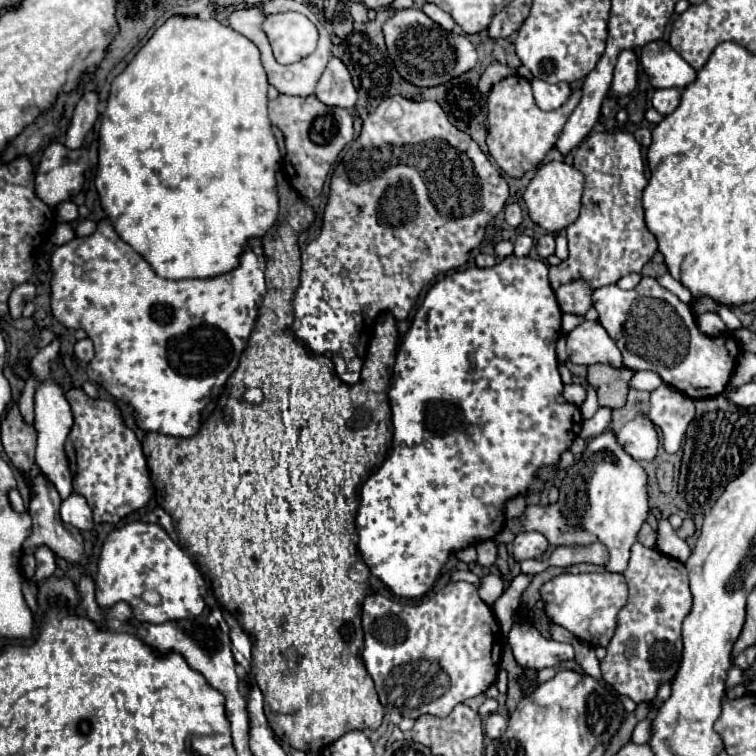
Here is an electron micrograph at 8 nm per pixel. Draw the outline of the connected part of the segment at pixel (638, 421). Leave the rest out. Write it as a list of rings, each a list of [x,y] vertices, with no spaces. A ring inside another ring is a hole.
[[[643,415],[635,417],[623,429],[619,429],[617,441],[637,461],[653,459],[657,455],[657,443],[659,443],[657,431],[653,423]]]

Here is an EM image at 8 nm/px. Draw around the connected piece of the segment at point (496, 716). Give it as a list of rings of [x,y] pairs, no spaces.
[[[491,713],[487,717],[487,723],[485,723],[485,733],[487,733],[487,737],[497,739],[497,737],[501,737],[505,733],[505,727],[507,727],[505,717],[501,713]]]

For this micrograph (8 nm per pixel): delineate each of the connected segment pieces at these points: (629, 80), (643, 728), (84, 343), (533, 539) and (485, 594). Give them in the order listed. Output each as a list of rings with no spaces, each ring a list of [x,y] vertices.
[[[623,51],[615,65],[615,75],[609,87],[611,97],[623,97],[629,91],[633,91],[637,83],[637,55],[635,51]]]
[[[645,719],[641,723],[637,723],[635,727],[635,733],[633,733],[633,741],[635,743],[647,743],[649,741],[649,725],[651,725],[651,719]]]
[[[87,337],[87,339],[81,339],[81,341],[77,341],[77,343],[75,343],[75,355],[77,355],[81,361],[89,363],[89,361],[91,361],[91,357],[95,355],[93,341],[91,341],[89,337]]]
[[[523,531],[513,541],[513,555],[517,561],[539,559],[547,551],[547,539],[537,531]]]
[[[487,573],[485,577],[481,577],[479,597],[483,597],[487,605],[491,605],[495,601],[495,595],[503,591],[503,585],[505,585],[505,579],[499,573]]]

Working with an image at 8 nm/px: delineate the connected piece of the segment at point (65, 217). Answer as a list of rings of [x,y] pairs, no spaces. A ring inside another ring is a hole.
[[[67,201],[67,203],[61,203],[61,205],[57,205],[57,217],[59,217],[59,221],[73,223],[73,221],[79,217],[77,205],[75,205],[73,201]]]

